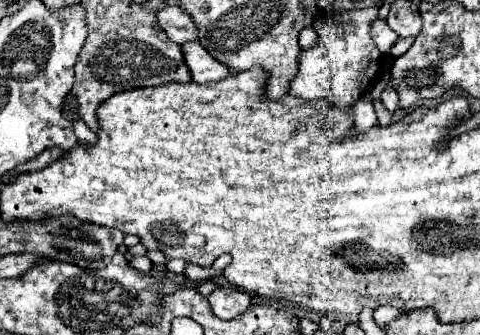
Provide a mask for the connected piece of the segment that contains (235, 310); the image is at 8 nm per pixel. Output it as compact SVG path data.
M219 287L209 295L209 305L219 319L235 319L251 309L251 295L237 287Z

